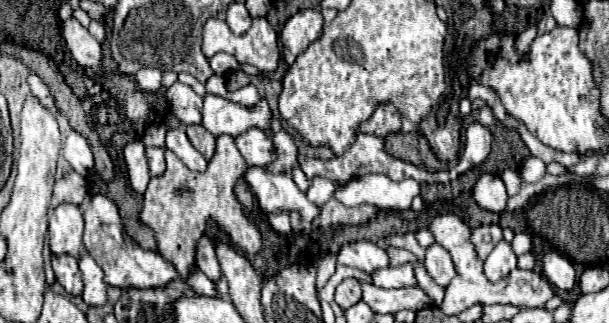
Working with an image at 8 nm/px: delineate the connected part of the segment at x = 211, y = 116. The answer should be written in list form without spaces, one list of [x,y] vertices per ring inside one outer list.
[[[206,95],[204,97],[204,109],[202,109],[202,125],[216,137],[220,135],[240,135],[248,127],[266,127],[270,119],[270,107],[262,99],[254,111],[248,111],[242,105],[230,103],[218,95]]]

